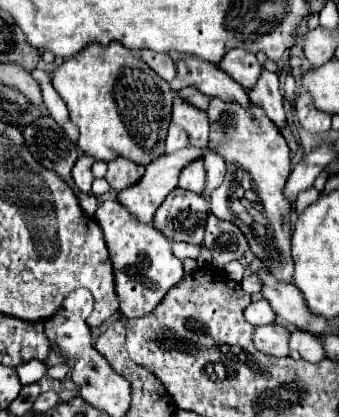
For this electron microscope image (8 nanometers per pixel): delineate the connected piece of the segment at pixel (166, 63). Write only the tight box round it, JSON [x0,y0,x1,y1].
[140,51,176,81]

